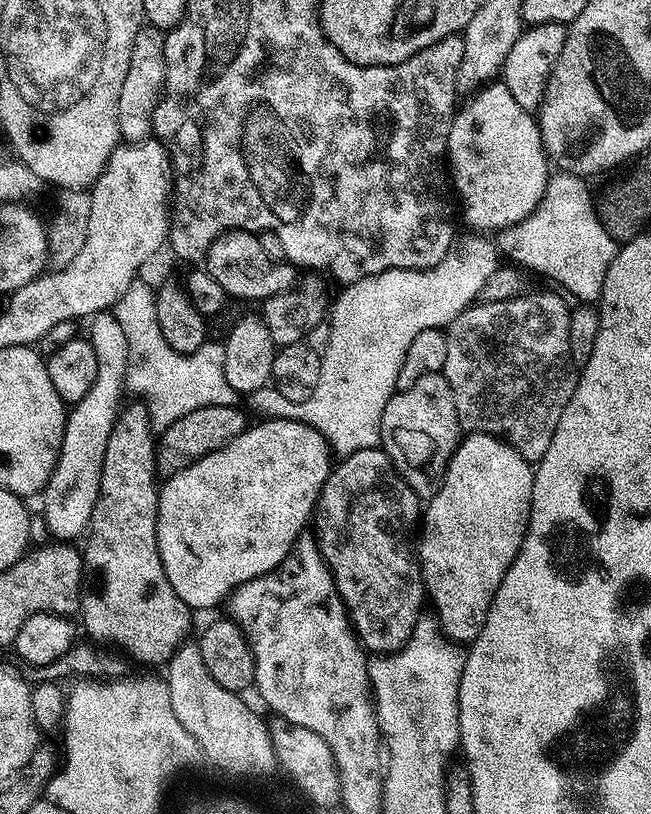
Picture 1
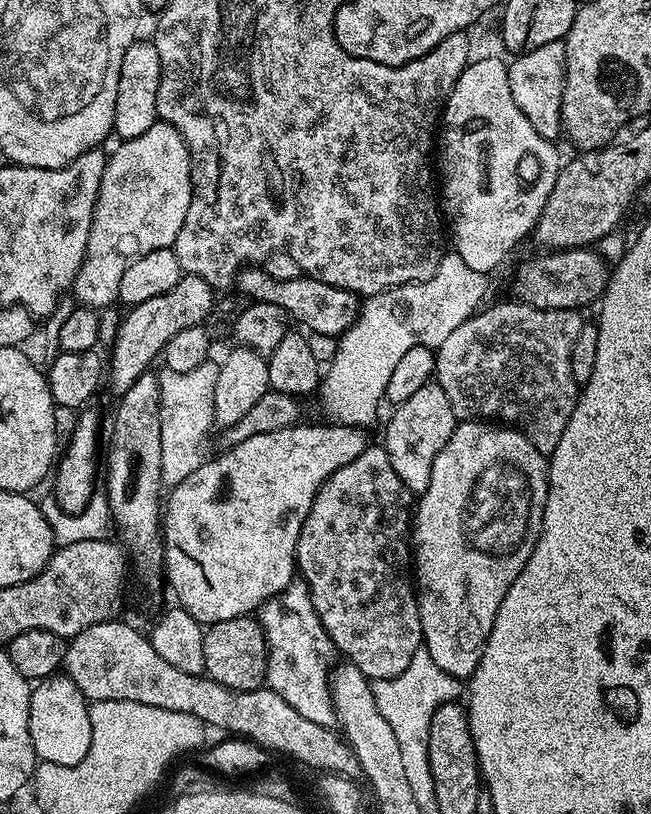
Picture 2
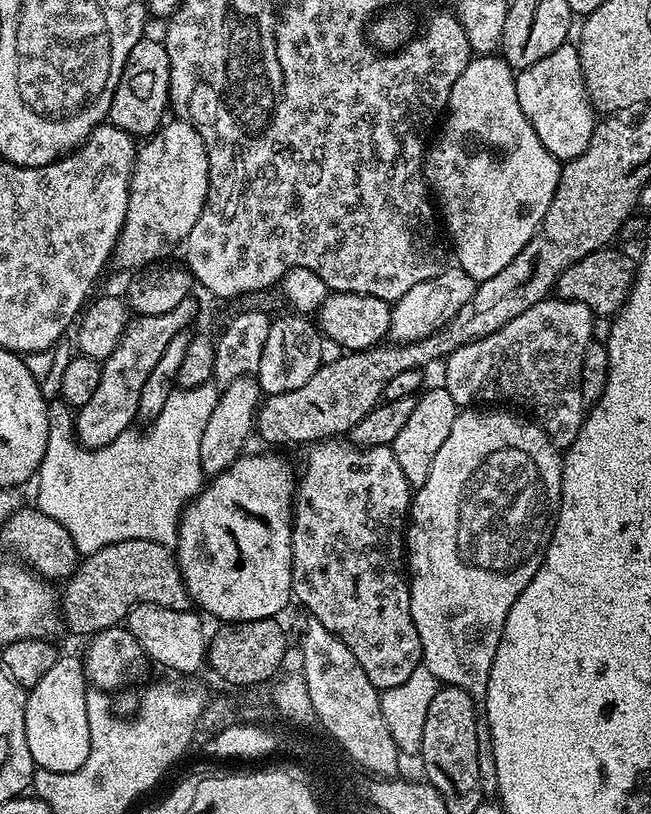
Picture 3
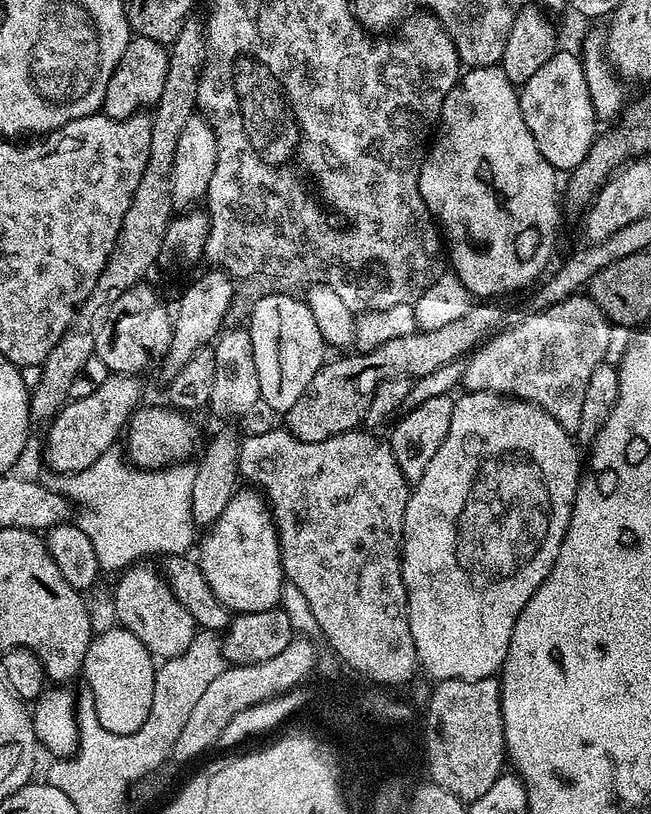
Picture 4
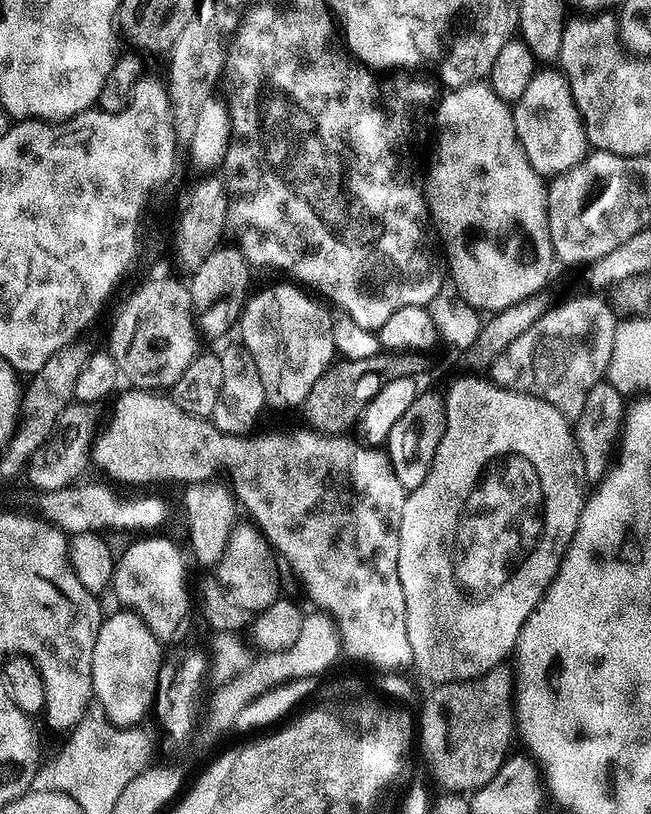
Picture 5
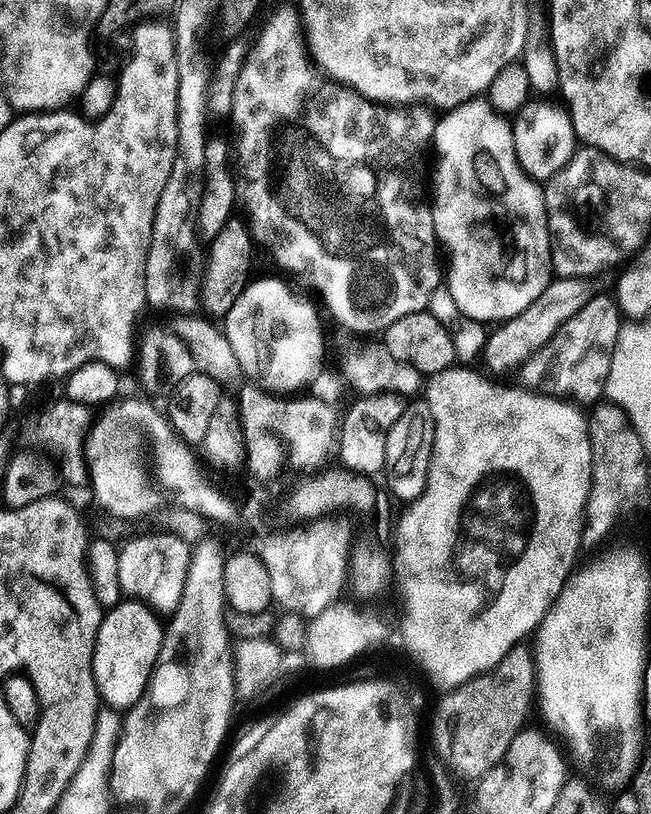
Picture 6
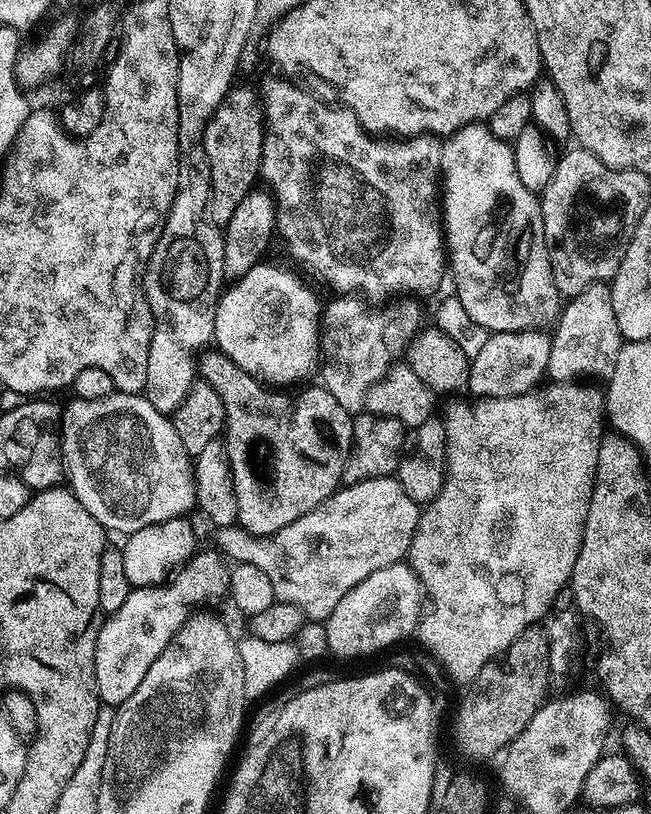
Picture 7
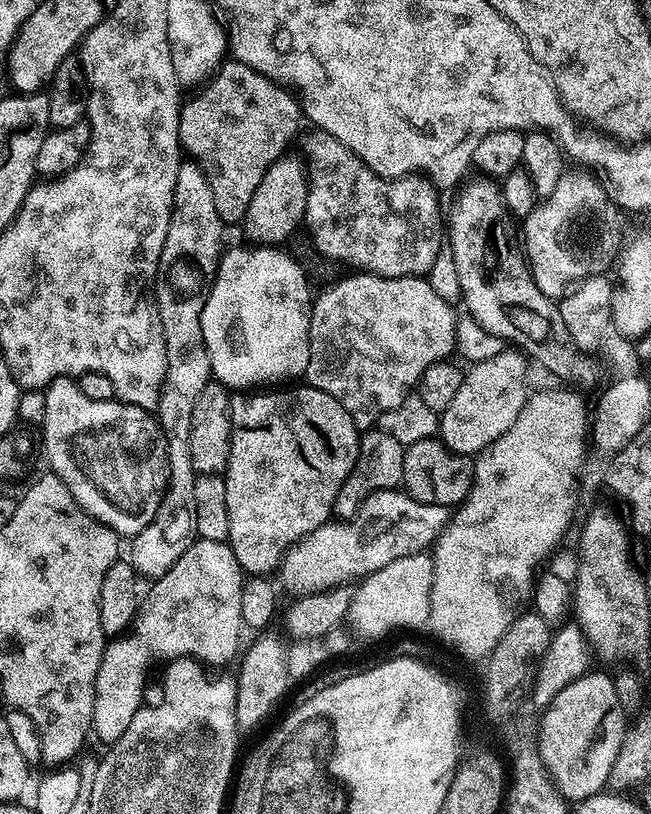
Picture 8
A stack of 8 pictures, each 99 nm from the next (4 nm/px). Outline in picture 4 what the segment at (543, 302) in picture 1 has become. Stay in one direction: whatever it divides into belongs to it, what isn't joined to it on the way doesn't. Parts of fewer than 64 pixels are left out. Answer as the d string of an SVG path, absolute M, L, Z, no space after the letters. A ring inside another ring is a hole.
M587 295L566 297L540 311L533 311L513 328L505 327L487 339L464 360L463 387L469 392L496 392L500 396L511 396L538 405L562 430L569 434L579 433L582 422L582 402L586 395L586 382L594 374L594 366L605 363L607 343L610 342L610 322L602 310Z

